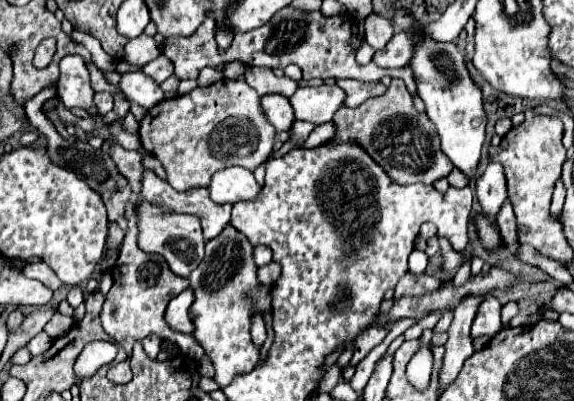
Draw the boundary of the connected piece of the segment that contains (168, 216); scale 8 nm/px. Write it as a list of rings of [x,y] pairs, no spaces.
[[[135,204],[139,212],[139,248],[145,252],[161,254],[169,268],[179,276],[189,276],[191,270],[203,260],[205,238],[201,234],[201,224],[191,214],[173,214],[171,210],[159,212],[159,208],[147,208],[147,204]]]

